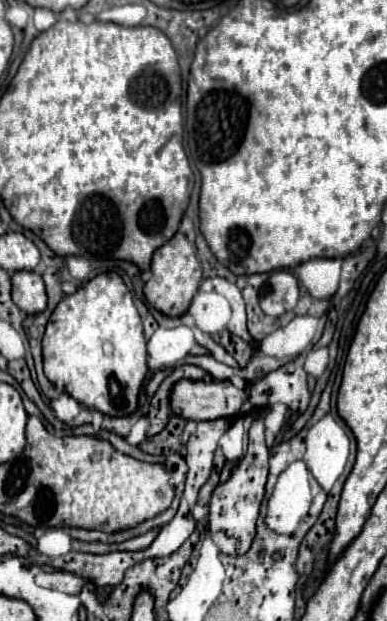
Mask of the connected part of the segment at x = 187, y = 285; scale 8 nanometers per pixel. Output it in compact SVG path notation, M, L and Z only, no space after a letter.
M175 233L171 241L167 241L163 247L159 247L153 253L151 273L153 277L145 283L145 289L143 289L145 299L167 317L181 317L191 305L191 299L201 283L201 263L195 257L193 245L187 241L183 233Z

